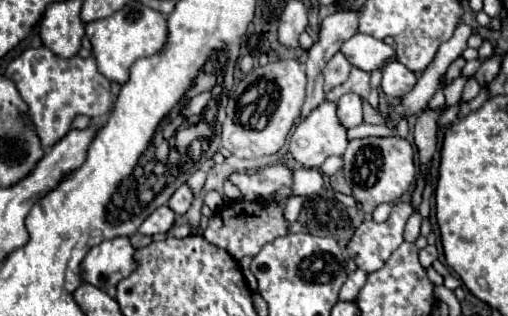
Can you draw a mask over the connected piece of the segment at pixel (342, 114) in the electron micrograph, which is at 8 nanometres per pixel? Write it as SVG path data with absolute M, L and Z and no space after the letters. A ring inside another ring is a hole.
M347 93L337 103L337 117L345 129L357 127L363 123L363 111L361 111L363 99L355 97L355 93Z

